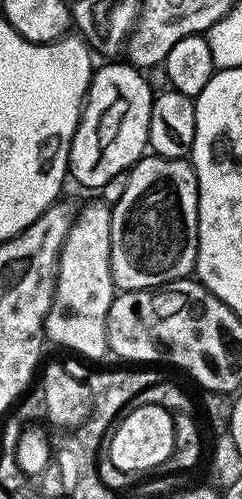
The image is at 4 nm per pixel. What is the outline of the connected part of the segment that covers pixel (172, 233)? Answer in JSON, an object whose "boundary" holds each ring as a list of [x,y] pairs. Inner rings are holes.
{"boundary":[[[148,154],[139,160],[131,168],[125,194],[121,196],[121,201],[117,201],[111,207],[111,276],[119,291],[145,291],[148,289],[158,289],[164,285],[170,285],[176,279],[188,278],[194,272],[195,262],[197,261],[197,245],[199,244],[199,186],[195,169],[187,159],[162,159],[160,155]]]}

